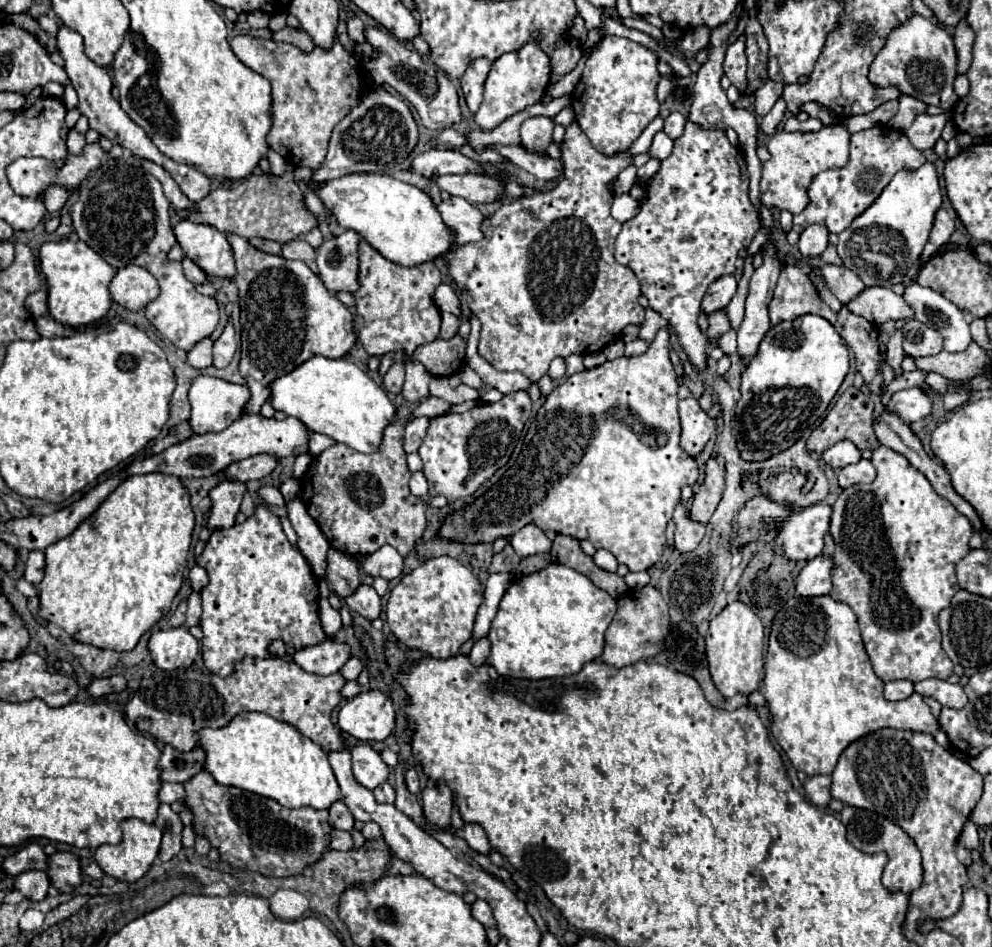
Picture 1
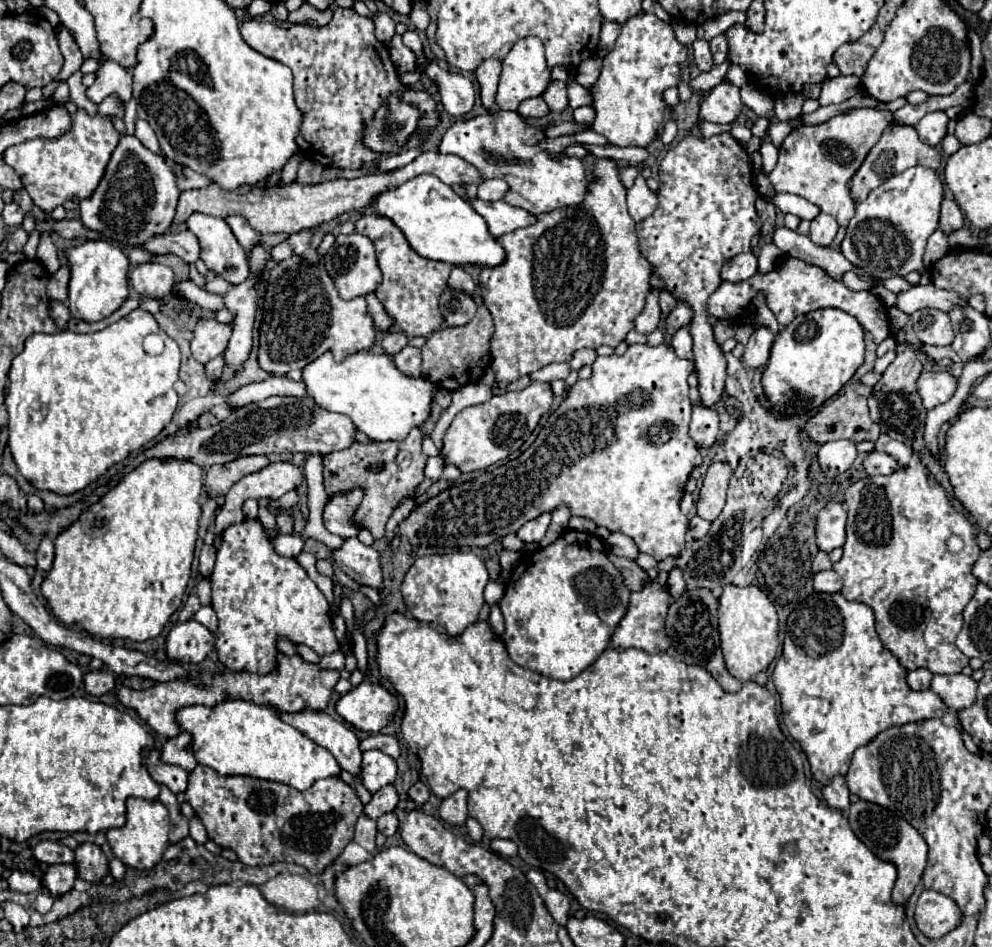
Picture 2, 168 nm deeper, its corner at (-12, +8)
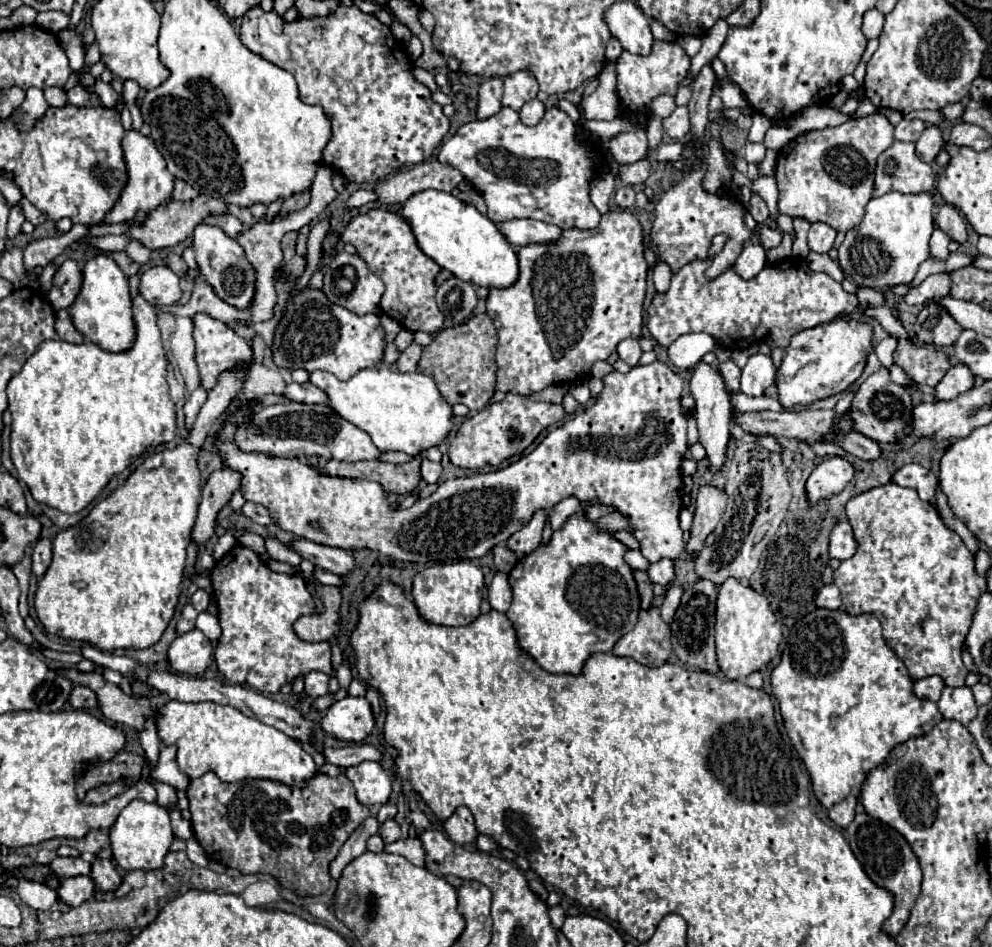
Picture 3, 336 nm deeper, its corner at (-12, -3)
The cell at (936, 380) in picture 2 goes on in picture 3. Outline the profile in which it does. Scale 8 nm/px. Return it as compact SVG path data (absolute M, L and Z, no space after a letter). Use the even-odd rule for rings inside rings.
M955 364L947 370L943 380L937 384L935 398L939 400L955 398L961 392L967 392L969 388L973 388L973 384L975 384L975 376L971 374L971 370L965 364Z

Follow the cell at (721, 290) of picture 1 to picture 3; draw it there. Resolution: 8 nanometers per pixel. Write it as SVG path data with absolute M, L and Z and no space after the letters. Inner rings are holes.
M753 242L753 244L747 244L741 250L741 254L739 254L739 258L737 258L737 262L735 262L733 268L737 270L737 274L741 278L747 278L749 280L755 274L759 274L765 268L765 264L767 264L765 248L759 242Z

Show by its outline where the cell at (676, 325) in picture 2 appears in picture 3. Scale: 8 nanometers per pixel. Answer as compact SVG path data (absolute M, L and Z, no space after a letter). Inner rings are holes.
M717 234L711 240L705 260L693 260L671 276L669 290L655 294L647 308L647 328L651 336L669 346L679 336L689 332L705 332L729 350L749 348L759 340L771 340L775 346L789 346L789 338L805 328L829 322L839 314L857 312L857 298L841 288L831 276L811 272L809 264L801 258L787 258L783 262L765 266L755 278L743 280L733 268L727 268L717 278L709 280L705 270L711 266L715 254L727 244L727 234Z

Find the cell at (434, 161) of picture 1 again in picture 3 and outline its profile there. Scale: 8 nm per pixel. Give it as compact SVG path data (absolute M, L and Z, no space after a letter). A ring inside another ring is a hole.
M505 106L501 112L487 120L475 120L463 124L451 138L443 140L439 150L439 162L457 168L465 180L469 180L475 190L485 198L487 216L495 224L515 220L515 218L531 218L547 224L555 224L563 230L581 228L591 230L599 226L601 214L589 198L589 184L601 168L603 148L591 140L581 138L583 130L575 124L563 110L551 106L543 120L537 126L527 126L519 120L519 112Z

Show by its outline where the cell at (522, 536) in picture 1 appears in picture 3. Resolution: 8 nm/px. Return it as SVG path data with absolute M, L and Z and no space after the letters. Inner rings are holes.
M537 510L533 512L531 520L519 530L515 532L509 540L507 540L507 548L511 552L519 554L529 554L533 552L539 544L541 544L541 532L543 532L543 524L545 524L545 512Z

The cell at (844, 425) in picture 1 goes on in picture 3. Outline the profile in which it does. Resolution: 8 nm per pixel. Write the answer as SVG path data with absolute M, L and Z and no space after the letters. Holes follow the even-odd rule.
M787 410L787 412L737 412L735 422L743 428L747 434L771 434L775 438L795 438L801 442L817 442L821 440L829 430L839 432L851 432L853 422L843 414L839 426L833 426L833 410Z

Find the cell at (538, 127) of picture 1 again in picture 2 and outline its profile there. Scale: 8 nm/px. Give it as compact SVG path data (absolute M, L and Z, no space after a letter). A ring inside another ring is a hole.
M535 97L535 99L523 101L521 107L519 107L519 113L523 117L535 117L535 119L539 119L539 117L545 117L549 113L549 107L543 101L543 97Z

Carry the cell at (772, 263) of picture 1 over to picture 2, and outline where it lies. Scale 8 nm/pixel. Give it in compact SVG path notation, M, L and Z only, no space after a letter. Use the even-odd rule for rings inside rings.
M757 325L751 339L749 339L749 343L747 343L747 347L745 347L745 355L743 355L745 363L749 367L763 367L769 359L773 339L775 339L775 335L769 327Z

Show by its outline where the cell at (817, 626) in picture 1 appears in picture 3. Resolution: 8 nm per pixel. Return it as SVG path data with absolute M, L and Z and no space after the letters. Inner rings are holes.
M825 608L807 614L791 628L781 662L771 672L771 686L781 708L785 730L807 766L817 800L825 808L835 806L847 796L859 796L867 774L881 766L897 744L925 736L943 720L935 702L913 694L913 678L887 646L881 624L871 614L849 616L845 610Z

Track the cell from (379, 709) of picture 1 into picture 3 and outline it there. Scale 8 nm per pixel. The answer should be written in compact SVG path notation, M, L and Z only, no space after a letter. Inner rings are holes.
M345 696L343 700L333 702L323 718L321 728L325 734L341 740L341 742L363 742L367 734L373 730L375 718L371 714L371 706L365 698Z

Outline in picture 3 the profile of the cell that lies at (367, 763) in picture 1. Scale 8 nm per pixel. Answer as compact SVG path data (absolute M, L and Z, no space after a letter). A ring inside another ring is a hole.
M365 760L357 766L349 766L345 776L353 782L357 790L357 800L365 806L385 804L391 794L391 778L381 768L379 762Z

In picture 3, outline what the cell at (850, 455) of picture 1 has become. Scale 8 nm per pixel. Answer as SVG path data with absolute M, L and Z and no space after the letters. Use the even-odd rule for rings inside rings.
M841 456L825 458L821 464L817 464L817 468L813 470L813 474L805 484L807 502L819 504L821 500L833 498L851 482L851 478L853 478L853 466L845 458Z

